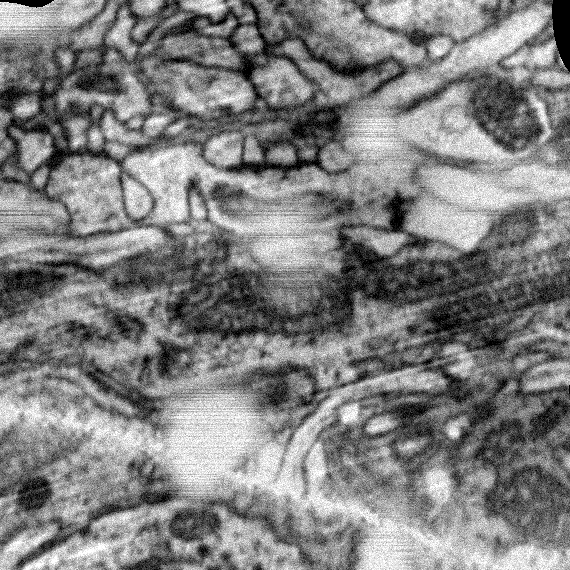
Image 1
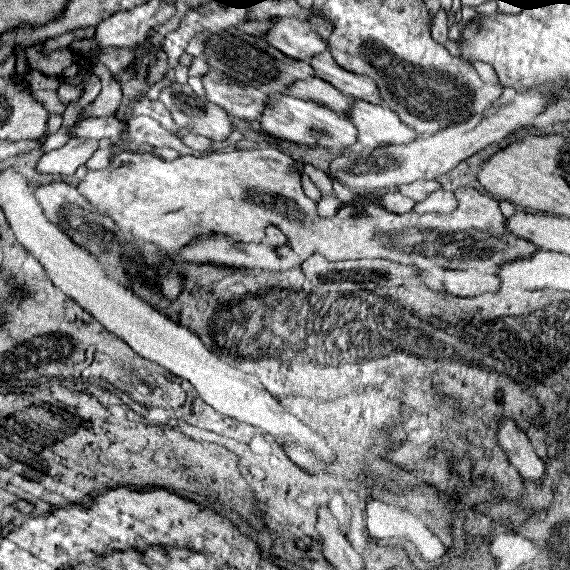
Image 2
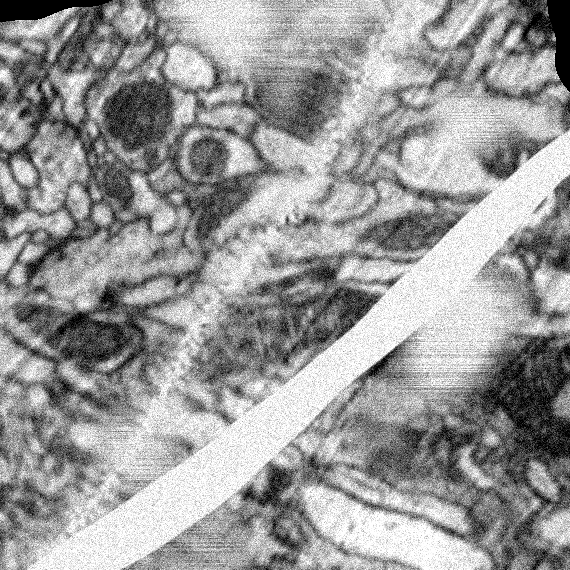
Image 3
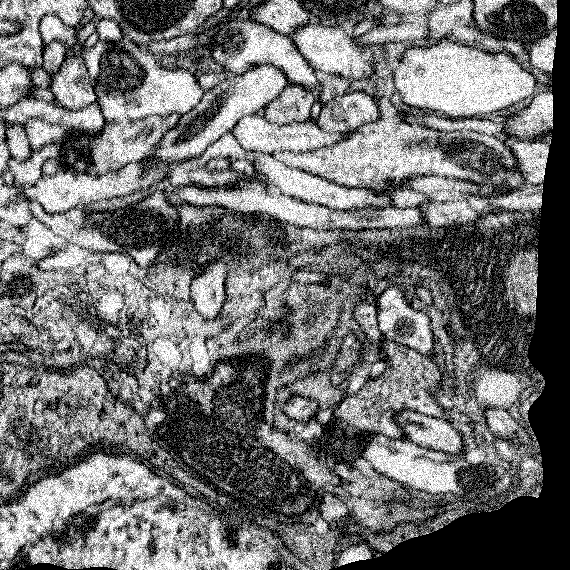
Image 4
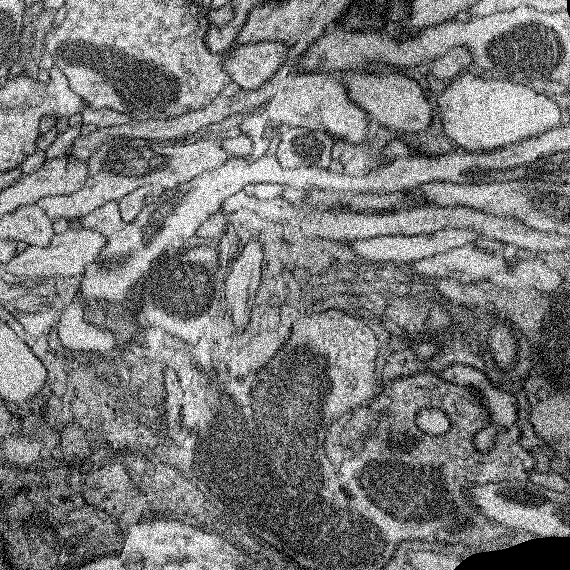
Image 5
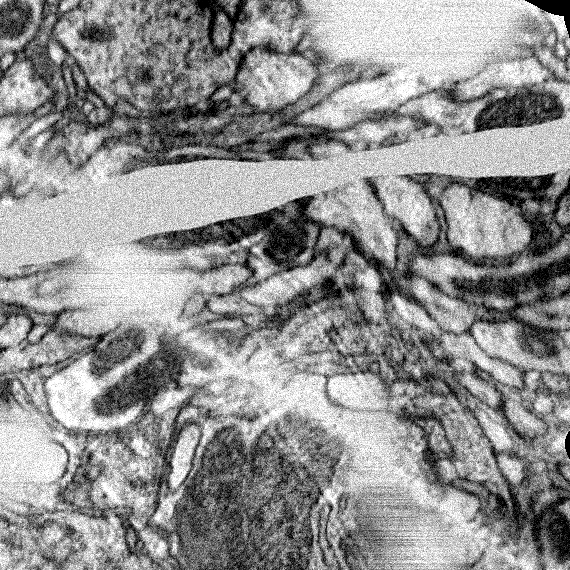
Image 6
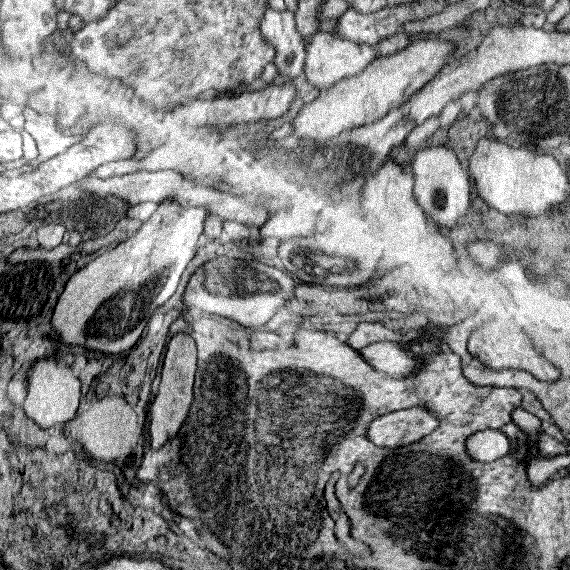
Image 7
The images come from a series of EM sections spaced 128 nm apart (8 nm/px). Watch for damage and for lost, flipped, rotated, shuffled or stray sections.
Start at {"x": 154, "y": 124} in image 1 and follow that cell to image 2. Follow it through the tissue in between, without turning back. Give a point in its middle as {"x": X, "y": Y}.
{"x": 197, "y": 143}

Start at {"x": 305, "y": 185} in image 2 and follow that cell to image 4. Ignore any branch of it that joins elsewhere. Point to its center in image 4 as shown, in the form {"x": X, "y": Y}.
{"x": 255, "y": 133}

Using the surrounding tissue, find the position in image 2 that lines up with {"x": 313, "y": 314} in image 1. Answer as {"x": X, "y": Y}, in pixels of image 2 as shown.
{"x": 362, "y": 341}

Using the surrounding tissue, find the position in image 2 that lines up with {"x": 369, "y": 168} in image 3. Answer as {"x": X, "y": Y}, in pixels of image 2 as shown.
{"x": 463, "y": 179}

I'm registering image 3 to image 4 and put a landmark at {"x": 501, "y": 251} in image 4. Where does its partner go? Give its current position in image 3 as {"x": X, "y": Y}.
{"x": 565, "y": 380}

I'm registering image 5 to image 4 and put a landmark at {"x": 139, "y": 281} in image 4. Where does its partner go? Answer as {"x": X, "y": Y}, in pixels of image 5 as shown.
{"x": 164, "y": 356}

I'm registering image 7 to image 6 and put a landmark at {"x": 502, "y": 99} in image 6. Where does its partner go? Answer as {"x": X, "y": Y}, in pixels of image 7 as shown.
{"x": 511, "y": 72}

